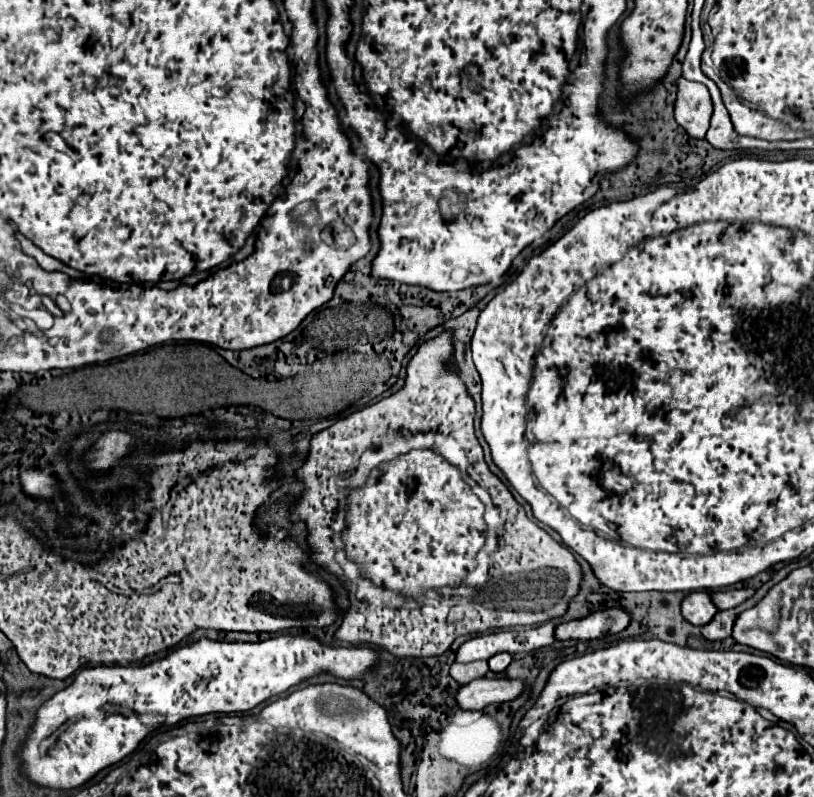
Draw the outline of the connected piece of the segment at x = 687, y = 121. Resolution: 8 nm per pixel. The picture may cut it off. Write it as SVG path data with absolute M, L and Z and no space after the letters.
M680 79L674 117L690 137L704 139L712 117L712 101L708 89L702 83Z

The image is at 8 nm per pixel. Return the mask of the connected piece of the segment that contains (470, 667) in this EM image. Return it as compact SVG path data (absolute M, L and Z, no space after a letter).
M474 661L474 663L454 663L450 667L450 675L460 683L466 685L474 679L486 677L488 673L488 661Z

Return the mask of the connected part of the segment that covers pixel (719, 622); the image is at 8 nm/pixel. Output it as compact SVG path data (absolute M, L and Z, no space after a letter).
M738 605L734 609L728 609L728 611L718 611L714 615L714 619L702 627L702 635L708 639L708 641L722 641L726 637L732 635L732 625L736 621L736 617L746 609L746 605Z

